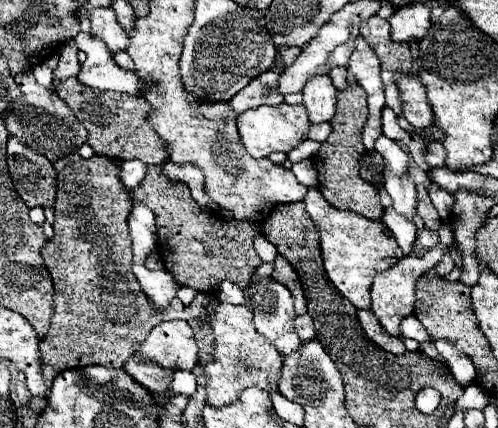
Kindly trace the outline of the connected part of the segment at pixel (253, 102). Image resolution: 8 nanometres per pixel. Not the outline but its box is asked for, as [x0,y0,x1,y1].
[231,54,285,114]

